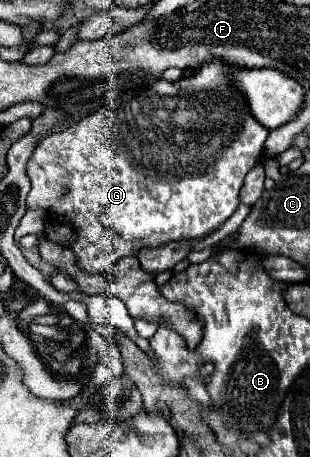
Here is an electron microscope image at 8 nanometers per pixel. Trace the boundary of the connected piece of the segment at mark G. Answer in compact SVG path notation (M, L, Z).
M210 62L210 66L202 66L202 70L198 70L190 78L180 78L176 82L158 80L152 86L148 86L132 96L126 96L118 102L112 102L112 104L98 108L96 112L82 118L80 122L76 122L74 126L70 126L64 132L48 134L38 144L38 148L34 150L34 154L26 166L26 174L32 182L32 190L26 198L26 206L54 214L58 218L58 222L70 226L76 232L76 240L70 246L70 250L74 252L76 266L80 270L84 270L86 274L106 274L118 258L136 256L144 248L144 242L150 248L150 246L162 246L162 244L176 242L176 240L206 238L208 234L218 230L234 214L234 210L240 204L238 192L242 188L244 176L252 170L258 156L262 154L262 146L264 146L264 140L268 136L268 130L264 126L258 126L258 122L254 122L254 118L250 118L250 112L246 110L246 104L242 102L242 96L238 94L238 90L234 90L234 86L230 86L230 82L226 82L230 72L232 70L226 70L226 66L218 66L218 62Z

